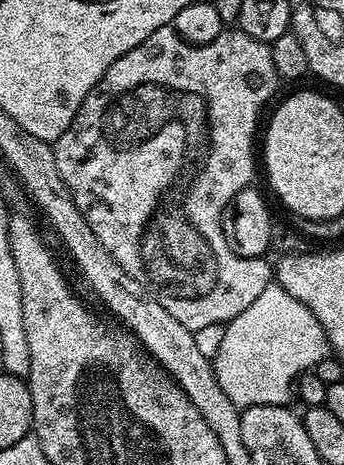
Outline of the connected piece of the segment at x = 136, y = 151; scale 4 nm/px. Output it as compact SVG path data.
M168 25L149 33L141 45L129 49L129 53L117 57L117 61L109 65L101 81L93 85L89 97L81 101L81 109L77 109L69 129L65 129L65 133L61 133L61 137L53 144L57 169L61 169L61 177L65 185L69 185L73 201L77 201L77 209L89 223L89 229L93 229L101 245L105 245L105 249L117 257L121 269L141 281L149 294L190 331L200 331L205 329L205 325L230 323L233 317L245 313L245 309L249 309L249 305L253 305L253 301L257 301L257 297L261 297L267 287L272 286L273 267L270 262L266 263L266 258L250 259L233 253L223 232L223 214L227 212L233 196L241 193L241 189L252 186L251 178L255 175L255 126L259 123L259 110L270 101L275 86L280 86L280 83L270 46L249 37L243 31L225 29L213 41L209 41L209 45L192 47L178 35L174 26Z

